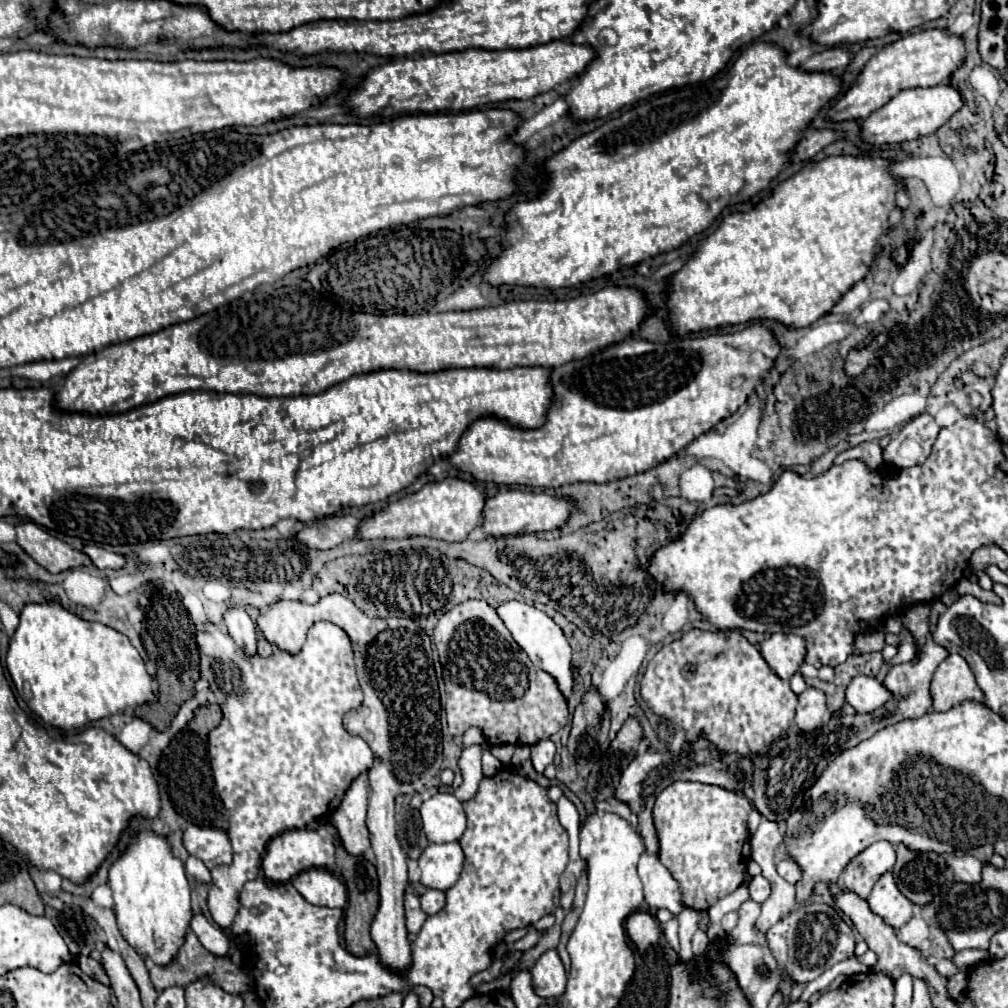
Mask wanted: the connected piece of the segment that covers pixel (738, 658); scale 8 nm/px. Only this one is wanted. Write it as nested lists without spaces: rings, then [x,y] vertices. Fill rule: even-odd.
[[[690,630],[680,640],[666,644],[648,664],[642,680],[640,680],[640,694],[648,702],[654,714],[668,722],[674,730],[684,728],[688,740],[696,740],[700,732],[706,734],[710,742],[714,742],[724,752],[740,752],[742,756],[750,754],[764,754],[772,740],[786,736],[794,722],[796,700],[798,696],[790,690],[790,684],[778,678],[762,654],[754,644],[750,644],[742,634],[736,630],[724,632],[702,632]]]

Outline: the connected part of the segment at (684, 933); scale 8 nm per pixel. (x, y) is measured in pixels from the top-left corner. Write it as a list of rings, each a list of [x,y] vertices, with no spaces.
[[[686,910],[686,912],[678,914],[678,922],[680,922],[678,931],[680,943],[679,959],[684,963],[689,963],[694,958],[692,953],[692,936],[698,930],[698,916],[696,916],[696,912]]]

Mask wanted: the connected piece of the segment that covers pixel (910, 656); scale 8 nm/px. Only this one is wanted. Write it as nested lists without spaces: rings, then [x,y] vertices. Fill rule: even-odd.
[[[914,642],[900,643],[897,655],[889,662],[889,667],[910,662],[917,657],[918,651]]]

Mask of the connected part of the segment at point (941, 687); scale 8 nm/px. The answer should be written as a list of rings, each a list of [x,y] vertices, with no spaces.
[[[950,654],[936,670],[932,680],[932,710],[946,712],[966,700],[982,702],[982,690],[978,688],[974,674],[960,654]]]

